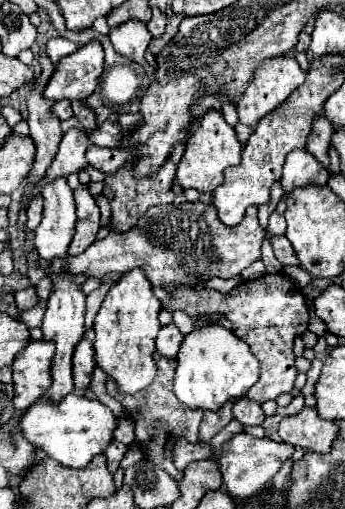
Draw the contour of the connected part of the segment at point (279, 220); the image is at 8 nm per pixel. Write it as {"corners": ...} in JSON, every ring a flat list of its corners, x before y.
{"corners":[[283,196,281,202,277,204,275,212,269,216,269,226,267,226,267,232,269,232,269,234,283,234,283,232,285,232,283,212,285,212,285,196]]}

